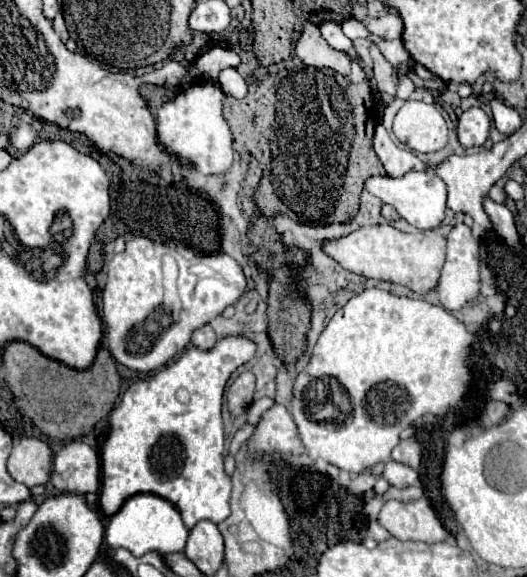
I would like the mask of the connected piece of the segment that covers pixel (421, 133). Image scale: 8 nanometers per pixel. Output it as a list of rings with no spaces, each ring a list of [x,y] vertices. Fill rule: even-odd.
[[[407,101],[399,109],[393,133],[415,153],[431,153],[447,145],[447,123],[441,111],[423,101]]]

